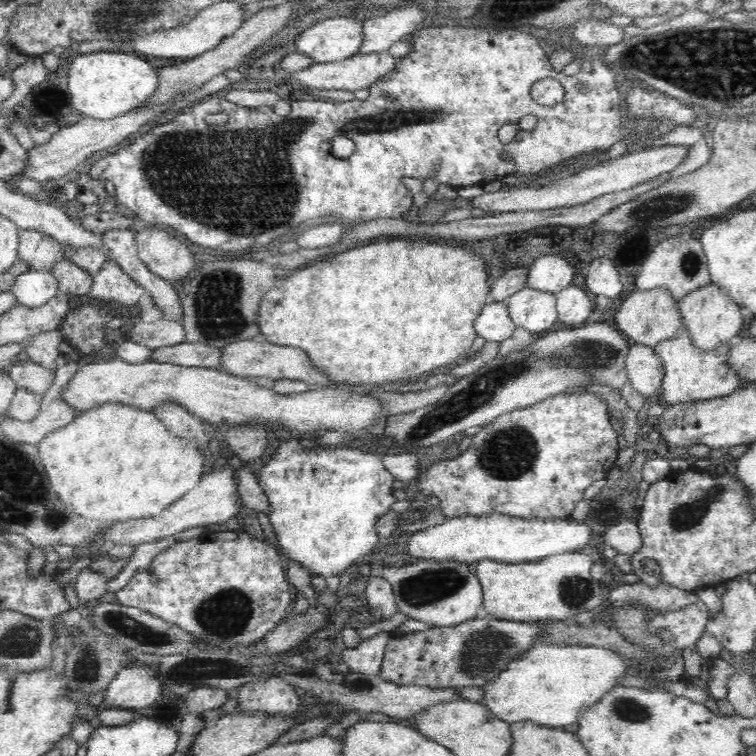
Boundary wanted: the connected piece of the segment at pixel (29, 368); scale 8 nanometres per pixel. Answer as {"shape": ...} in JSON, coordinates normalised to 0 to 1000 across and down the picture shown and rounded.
{"shape":[[[25,478],[7,488],[22,512],[57,522],[74,505],[73,491],[40,478]]]}

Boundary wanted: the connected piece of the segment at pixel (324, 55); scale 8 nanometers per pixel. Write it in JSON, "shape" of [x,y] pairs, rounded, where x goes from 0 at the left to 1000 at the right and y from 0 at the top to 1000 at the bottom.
{"shape":[[[434,24],[405,38],[390,56],[393,69],[413,75],[418,83],[435,83],[471,74],[483,54],[480,29],[463,24]]]}

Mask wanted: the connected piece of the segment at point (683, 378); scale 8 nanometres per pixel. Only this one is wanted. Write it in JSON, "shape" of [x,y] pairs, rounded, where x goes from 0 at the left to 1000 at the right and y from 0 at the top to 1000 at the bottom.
{"shape":[[[903,433],[889,447],[870,452],[865,458],[868,468],[878,478],[881,497],[876,508],[876,519],[881,534],[931,530],[942,526],[962,524],[971,520],[980,511],[980,499],[976,491],[966,485],[966,464],[974,450],[960,450],[944,460],[929,463],[918,455],[915,443],[909,433]]]}

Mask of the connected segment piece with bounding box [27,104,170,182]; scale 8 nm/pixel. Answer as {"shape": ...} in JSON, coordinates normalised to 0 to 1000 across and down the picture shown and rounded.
{"shape":[[[225,138],[205,144],[190,144],[189,147],[183,144],[143,159],[110,155],[106,161],[85,168],[69,179],[63,190],[48,193],[48,196],[38,198],[40,216],[45,222],[36,229],[36,233],[52,241],[63,235],[85,233],[87,229],[99,225],[103,217],[124,201],[140,198],[146,193],[164,192],[168,188],[168,180],[175,180],[177,175],[194,169],[201,156],[206,155],[222,139]]]}

